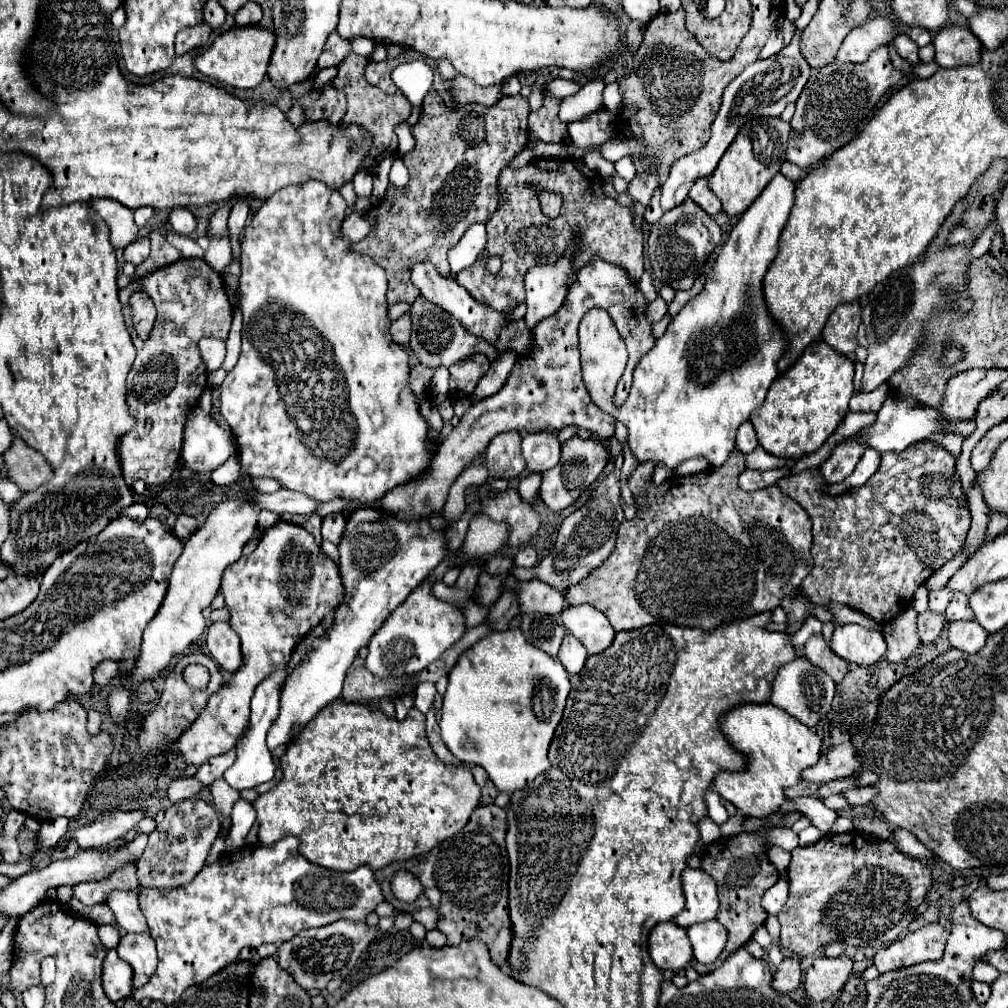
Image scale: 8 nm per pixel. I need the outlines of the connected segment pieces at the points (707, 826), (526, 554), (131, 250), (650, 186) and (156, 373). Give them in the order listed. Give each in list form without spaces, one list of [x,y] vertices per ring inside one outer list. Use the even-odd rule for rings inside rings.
[[[709,817],[701,819],[699,831],[701,831],[701,841],[703,841],[705,845],[711,845],[711,843],[715,843],[715,841],[721,837],[721,829],[719,829],[719,825],[713,823]]]
[[[521,547],[519,553],[515,555],[515,565],[519,567],[533,567],[537,561],[537,553],[533,547]]]
[[[139,237],[125,249],[125,261],[139,265],[149,257],[149,237]]]
[[[651,171],[651,173],[637,175],[637,177],[629,183],[627,191],[631,193],[633,201],[639,201],[639,203],[643,203],[643,205],[647,207],[647,205],[649,205],[649,199],[651,199],[651,193],[653,193],[653,189],[657,189],[657,187],[659,187],[659,185],[657,185],[657,175],[655,175],[655,171]]]
[[[179,259],[165,265],[121,289],[119,299],[133,345],[137,347],[137,359],[127,377],[127,401],[137,417],[137,427],[121,439],[121,469],[129,487],[137,479],[143,479],[147,485],[165,485],[177,469],[187,415],[197,407],[197,399],[207,385],[207,367],[197,343],[201,337],[227,339],[233,309],[227,301],[221,275],[203,259]],[[137,289],[147,293],[157,307],[157,321],[147,341],[135,333],[129,319],[131,307],[127,305],[127,297],[137,293]]]

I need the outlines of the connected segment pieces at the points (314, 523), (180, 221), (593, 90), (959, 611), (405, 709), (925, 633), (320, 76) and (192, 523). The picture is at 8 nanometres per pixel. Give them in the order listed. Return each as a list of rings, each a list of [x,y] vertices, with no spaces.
[[[289,515],[289,521],[299,523],[303,529],[307,529],[309,533],[313,533],[313,537],[321,543],[321,517],[319,517],[319,515],[309,515],[309,517]]]
[[[173,209],[169,215],[169,225],[179,235],[191,235],[197,227],[197,219],[189,209]]]
[[[601,77],[589,79],[581,87],[579,93],[575,93],[571,97],[565,97],[561,101],[561,111],[559,111],[561,121],[572,123],[587,117],[589,113],[595,113],[597,109],[603,109],[603,97],[601,97],[603,87],[605,87],[605,81]]]
[[[955,593],[953,601],[949,603],[947,607],[947,621],[967,621],[967,619],[973,619],[973,611],[969,607],[969,599],[963,595],[963,593]]]
[[[409,693],[407,697],[399,697],[399,699],[393,699],[393,705],[395,705],[395,719],[397,721],[403,721],[405,715],[409,713],[409,709],[413,707],[413,695]]]
[[[925,611],[923,615],[919,615],[917,625],[919,625],[919,637],[921,637],[921,641],[923,641],[923,643],[935,641],[935,639],[941,635],[945,623],[947,623],[947,621],[945,621],[945,613]]]
[[[337,67],[321,69],[321,71],[317,71],[317,75],[315,75],[315,79],[313,79],[313,87],[315,87],[315,89],[319,89],[319,87],[323,87],[323,85],[331,83],[335,77],[337,77]]]
[[[181,513],[181,515],[177,517],[177,523],[175,523],[175,527],[173,527],[173,533],[175,533],[177,537],[181,537],[183,541],[187,541],[187,539],[193,535],[195,529],[197,529],[197,519],[191,517],[191,515]]]

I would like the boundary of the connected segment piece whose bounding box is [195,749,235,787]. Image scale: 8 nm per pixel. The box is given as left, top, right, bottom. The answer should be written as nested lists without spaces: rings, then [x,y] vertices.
[[[235,749],[227,751],[227,753],[225,753],[225,755],[221,755],[221,757],[209,759],[205,765],[201,765],[201,767],[199,767],[199,771],[197,771],[197,775],[195,775],[195,777],[197,777],[205,787],[209,787],[215,779],[223,777],[225,769],[229,769],[229,767],[233,765],[233,761],[235,761]]]

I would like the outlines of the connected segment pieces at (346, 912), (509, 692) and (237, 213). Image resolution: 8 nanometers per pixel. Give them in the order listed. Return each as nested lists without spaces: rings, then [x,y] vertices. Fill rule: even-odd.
[[[285,837],[269,847],[247,845],[239,851],[227,851],[219,861],[205,865],[189,885],[177,889],[151,889],[143,887],[139,901],[141,911],[147,919],[149,931],[157,941],[159,965],[155,975],[139,989],[133,989],[133,997],[141,1001],[143,997],[161,1001],[163,1005],[173,1005],[187,987],[199,985],[213,973],[237,961],[243,947],[259,947],[263,943],[285,943],[293,939],[299,931],[321,927],[337,919],[361,921],[379,903],[383,903],[381,887],[377,885],[373,871],[369,867],[359,867],[349,873],[337,873],[309,863],[299,855],[299,839]]]
[[[521,629],[493,631],[467,649],[449,673],[439,721],[443,743],[459,761],[481,765],[495,787],[511,795],[551,767],[547,749],[561,721],[567,695],[569,673],[557,659],[529,645]],[[542,683],[553,689],[553,712],[559,712],[547,721],[537,719],[533,711],[535,687]]]
[[[239,199],[233,209],[231,209],[231,215],[229,215],[229,223],[227,223],[227,229],[229,229],[229,241],[231,241],[231,247],[233,247],[233,261],[239,261],[241,259],[241,245],[239,245],[239,235],[245,227],[249,219],[249,205],[247,205],[247,199]]]

